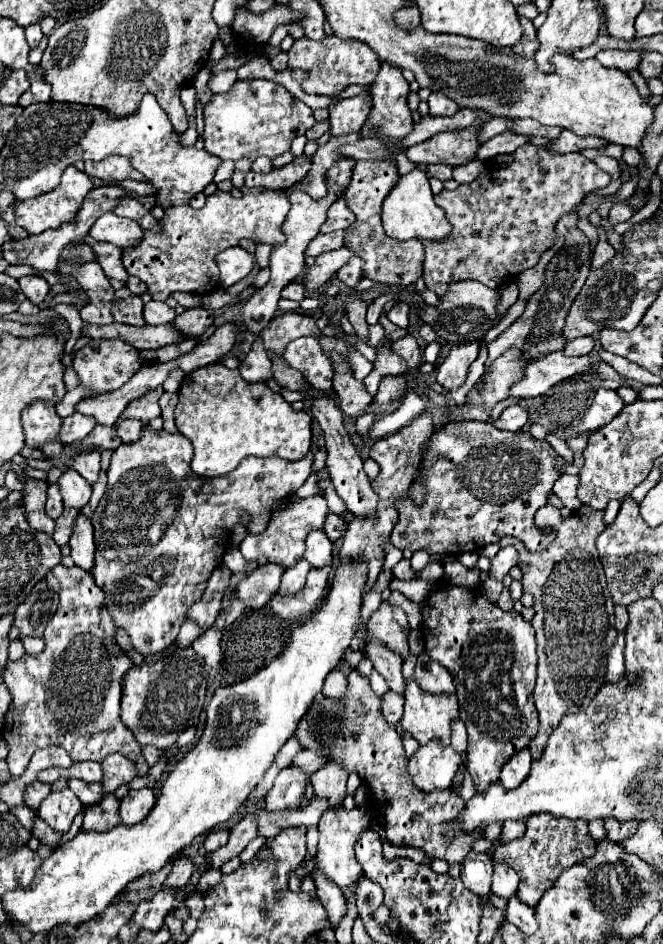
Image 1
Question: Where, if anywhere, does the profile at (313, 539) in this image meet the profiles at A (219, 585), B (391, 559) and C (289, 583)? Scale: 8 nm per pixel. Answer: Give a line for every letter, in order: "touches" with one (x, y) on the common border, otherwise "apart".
A: apart
B: apart
C: touches (308, 562)

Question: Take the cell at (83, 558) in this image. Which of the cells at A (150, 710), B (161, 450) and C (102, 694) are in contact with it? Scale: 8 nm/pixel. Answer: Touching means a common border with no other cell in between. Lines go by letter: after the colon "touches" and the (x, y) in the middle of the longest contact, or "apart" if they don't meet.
A: apart
B: touches (94, 543)
C: touches (83, 569)

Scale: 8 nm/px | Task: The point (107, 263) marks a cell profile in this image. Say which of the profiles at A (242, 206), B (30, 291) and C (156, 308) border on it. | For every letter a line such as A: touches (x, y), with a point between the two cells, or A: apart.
A: touches (122, 263)
B: apart
C: apart

